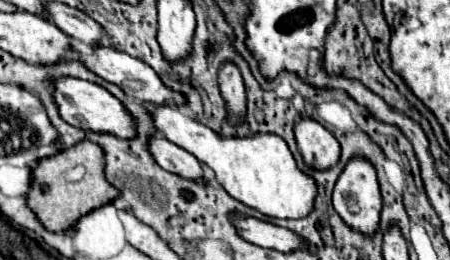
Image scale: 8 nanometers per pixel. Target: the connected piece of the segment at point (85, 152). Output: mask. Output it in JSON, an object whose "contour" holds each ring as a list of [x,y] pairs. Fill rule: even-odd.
{"contour":[[[83,141],[83,143],[77,143],[75,147],[63,149],[57,155],[41,159],[37,163],[37,167],[33,169],[33,185],[29,189],[27,203],[35,211],[35,215],[41,219],[47,231],[63,233],[71,229],[79,221],[79,217],[91,213],[93,209],[109,205],[117,197],[119,197],[119,189],[115,189],[105,179],[105,151],[97,143]],[[75,165],[85,167],[85,177],[77,183],[65,179],[65,171]]]}

